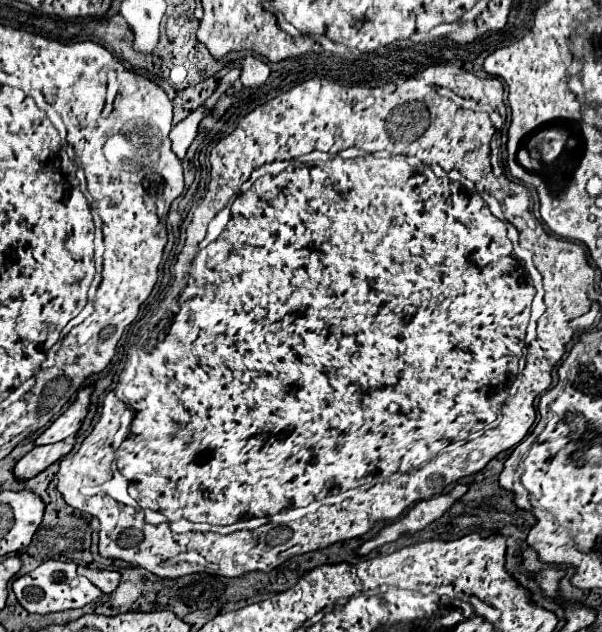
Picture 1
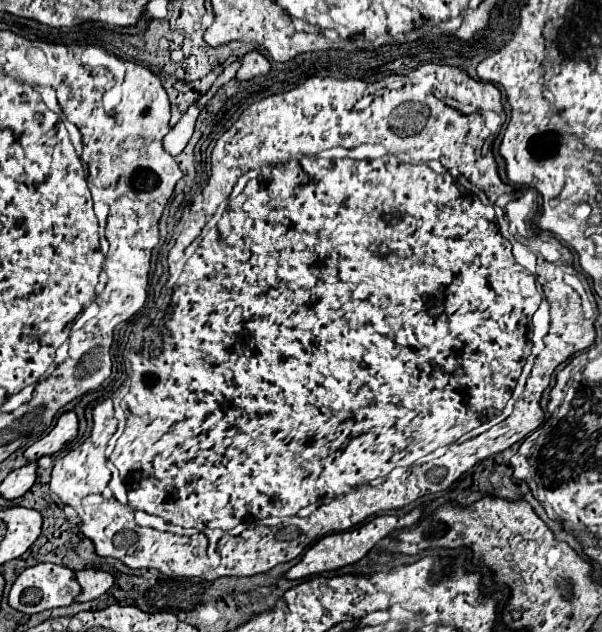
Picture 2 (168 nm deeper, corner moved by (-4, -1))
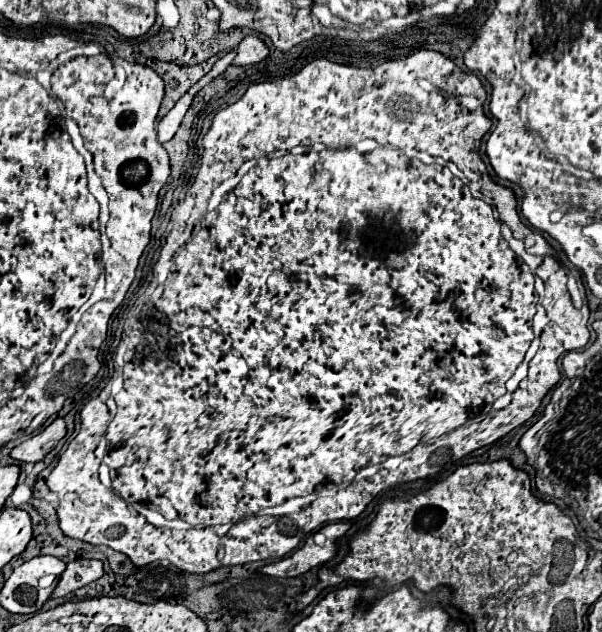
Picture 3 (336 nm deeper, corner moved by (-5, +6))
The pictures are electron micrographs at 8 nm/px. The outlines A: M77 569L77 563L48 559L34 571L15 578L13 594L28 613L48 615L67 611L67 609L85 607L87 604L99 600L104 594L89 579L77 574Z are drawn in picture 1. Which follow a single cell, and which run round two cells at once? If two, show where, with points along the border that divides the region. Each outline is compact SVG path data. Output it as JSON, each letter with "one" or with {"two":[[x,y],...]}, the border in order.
{"A":"one"}

